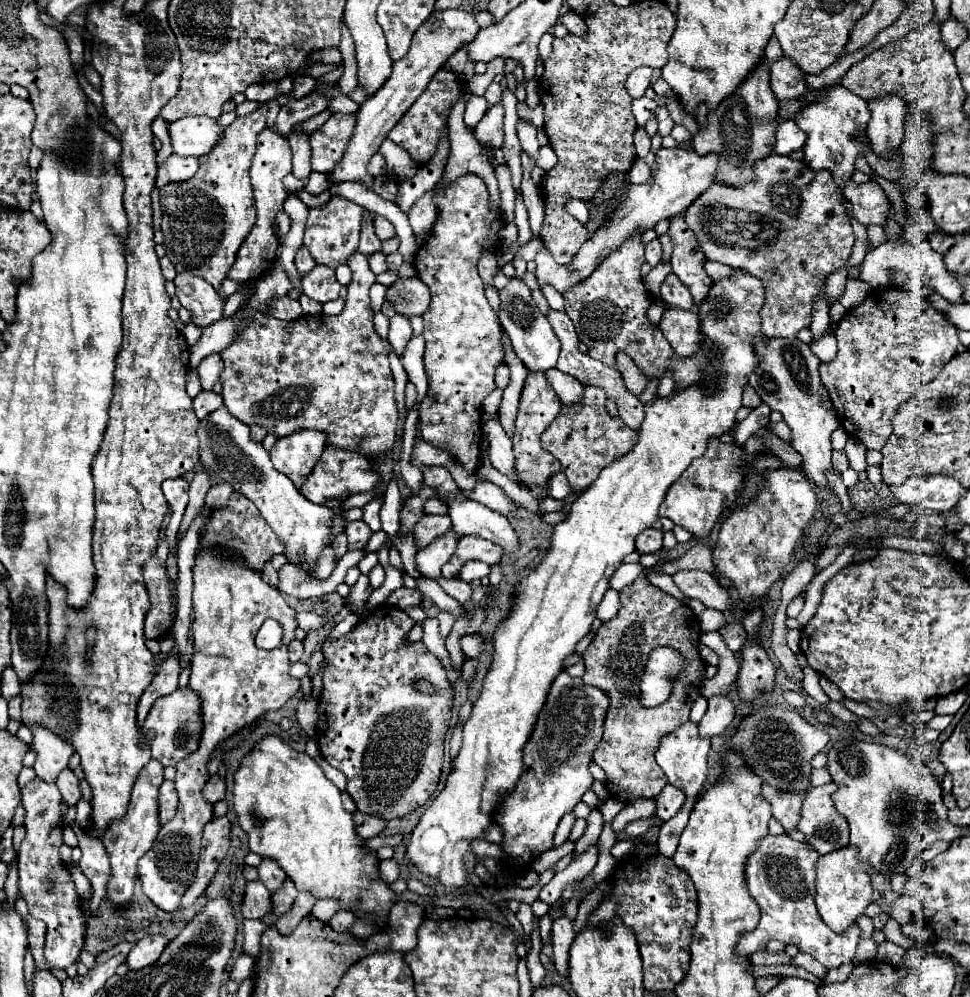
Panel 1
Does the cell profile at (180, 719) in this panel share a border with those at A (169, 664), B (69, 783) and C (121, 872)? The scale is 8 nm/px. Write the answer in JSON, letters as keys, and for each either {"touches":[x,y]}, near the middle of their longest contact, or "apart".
{"A":{"touches":[154,702]},"B":"apart","C":{"touches":[158,761]}}

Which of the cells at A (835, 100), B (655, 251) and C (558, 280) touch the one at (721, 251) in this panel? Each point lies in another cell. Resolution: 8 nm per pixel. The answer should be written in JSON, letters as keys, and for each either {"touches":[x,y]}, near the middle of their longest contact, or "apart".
{"A":{"touches":[824,169]},"B":"apart","C":{"touches":[699,195]}}

